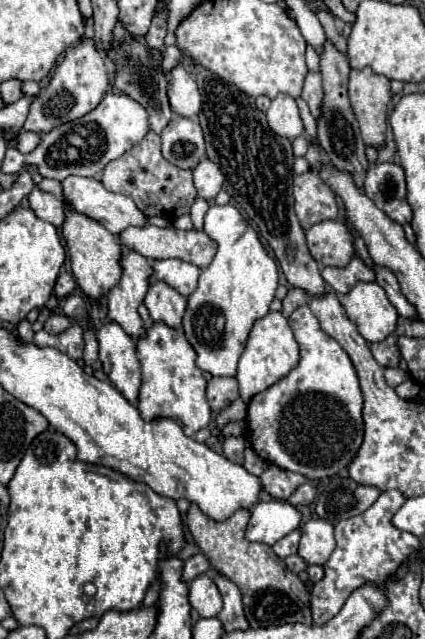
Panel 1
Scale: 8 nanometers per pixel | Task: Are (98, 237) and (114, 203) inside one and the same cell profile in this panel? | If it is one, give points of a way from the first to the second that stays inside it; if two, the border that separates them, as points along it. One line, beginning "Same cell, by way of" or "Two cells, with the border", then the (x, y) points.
Two cells, with the border (61, 181), (64, 196), (70, 201), (72, 208), (76, 212), (86, 214), (92, 220), (100, 222), (108, 232), (111, 232), (118, 238)

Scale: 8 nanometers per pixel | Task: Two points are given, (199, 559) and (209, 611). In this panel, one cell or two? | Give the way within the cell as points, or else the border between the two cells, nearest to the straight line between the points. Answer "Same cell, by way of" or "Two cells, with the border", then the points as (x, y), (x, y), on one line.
Two cells, with the border (189, 585), (192, 583), (192, 580), (195, 580), (196, 578), (198, 578), (198, 576), (211, 572)

